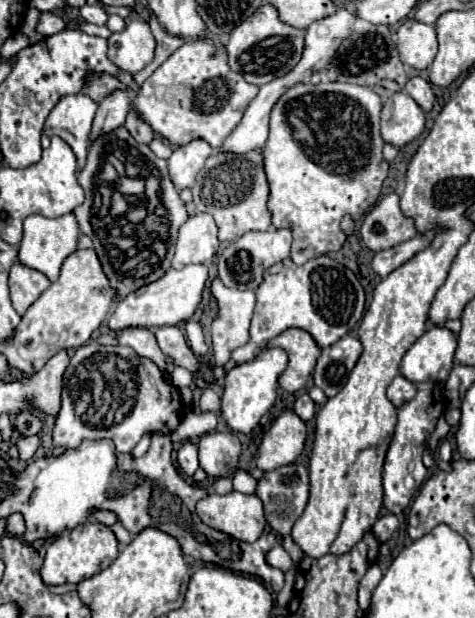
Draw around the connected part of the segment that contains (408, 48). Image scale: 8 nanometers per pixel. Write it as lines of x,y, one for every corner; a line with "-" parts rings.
406,20
398,28
398,52
400,60
414,70
426,70
436,52
438,52
438,42
436,42
436,30
430,24
422,24
416,20

